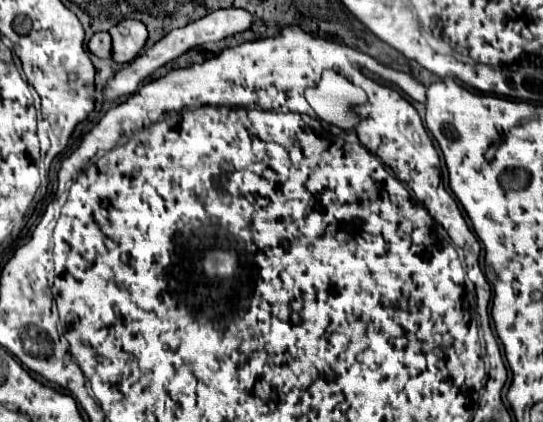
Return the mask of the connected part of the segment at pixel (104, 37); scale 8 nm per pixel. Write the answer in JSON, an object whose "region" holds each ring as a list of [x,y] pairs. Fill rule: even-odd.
{"region":[[[97,32],[89,40],[89,50],[99,58],[111,58],[111,36],[109,36],[109,32]]]}

